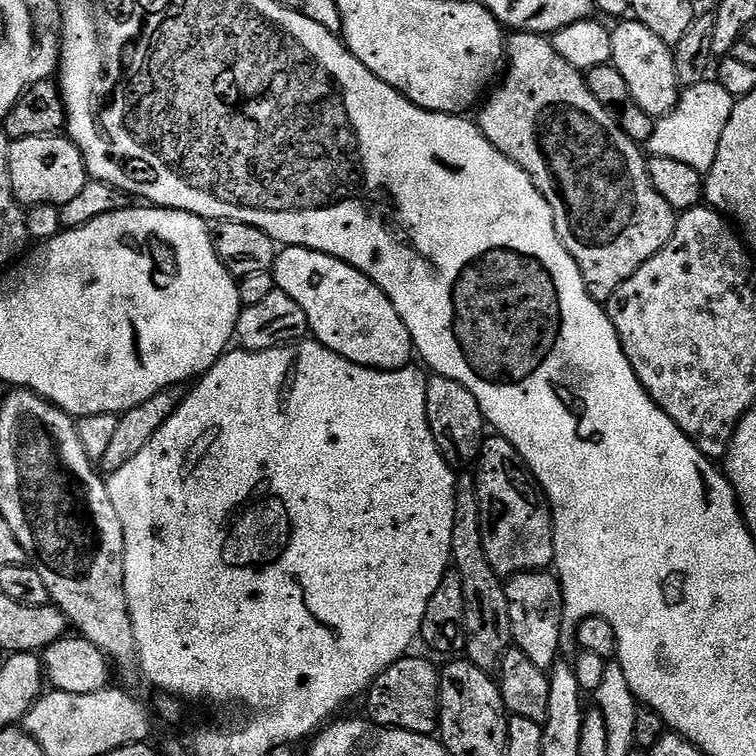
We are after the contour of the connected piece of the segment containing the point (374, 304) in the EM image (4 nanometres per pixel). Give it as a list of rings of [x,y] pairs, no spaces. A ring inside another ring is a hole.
[[[284,246],[274,265],[276,286],[306,314],[311,339],[358,366],[393,372],[414,360],[410,330],[394,310],[394,302],[366,274],[330,254]]]

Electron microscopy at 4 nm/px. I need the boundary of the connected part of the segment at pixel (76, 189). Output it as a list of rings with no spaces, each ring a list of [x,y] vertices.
[[[64,134],[11,141],[8,146],[8,166],[10,186],[21,206],[65,204],[72,201],[90,179],[88,167],[76,144]]]

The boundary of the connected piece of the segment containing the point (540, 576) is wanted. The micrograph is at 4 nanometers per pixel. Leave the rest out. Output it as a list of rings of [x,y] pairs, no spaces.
[[[545,570],[542,572],[519,572],[516,576],[507,577],[504,593],[506,594],[506,602],[508,603],[508,613],[510,614],[510,630],[512,631],[512,643],[515,647],[522,650],[522,654],[526,654],[526,658],[530,658],[530,662],[534,662],[534,666],[545,670],[551,669],[552,665],[557,663],[560,652],[560,624],[565,623],[564,619],[564,595],[560,593],[559,579],[551,571]]]

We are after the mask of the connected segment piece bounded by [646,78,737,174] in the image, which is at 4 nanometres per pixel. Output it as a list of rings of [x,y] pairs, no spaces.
[[[712,78],[684,88],[674,110],[653,123],[646,145],[647,155],[674,158],[674,162],[694,166],[694,170],[702,174],[708,173],[710,166],[714,166],[714,158],[718,158],[718,142],[722,142],[722,130],[726,130],[726,122],[730,122],[736,102],[737,97],[722,90],[719,82]]]

